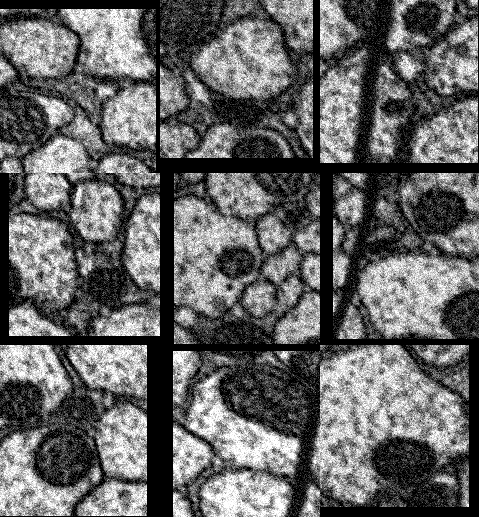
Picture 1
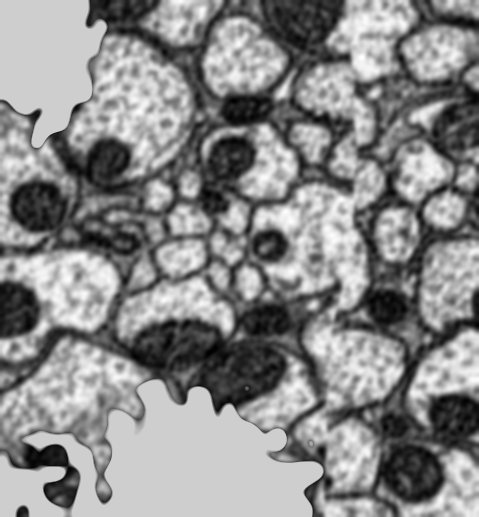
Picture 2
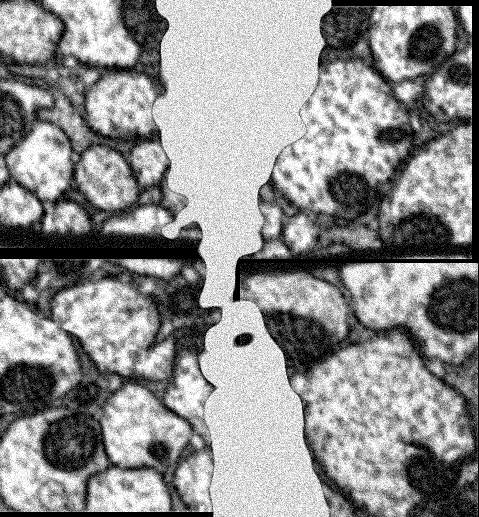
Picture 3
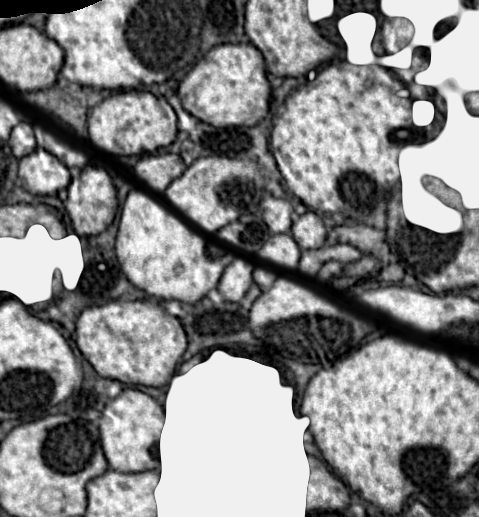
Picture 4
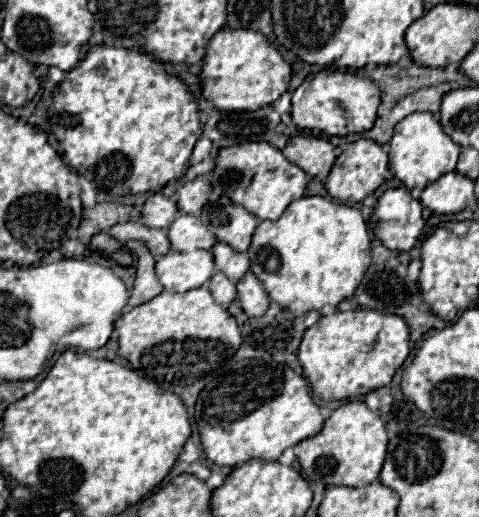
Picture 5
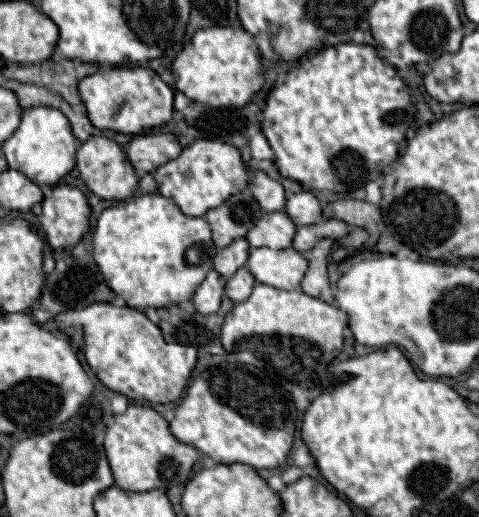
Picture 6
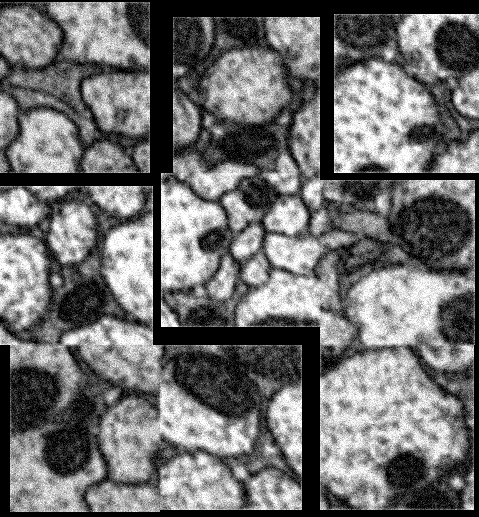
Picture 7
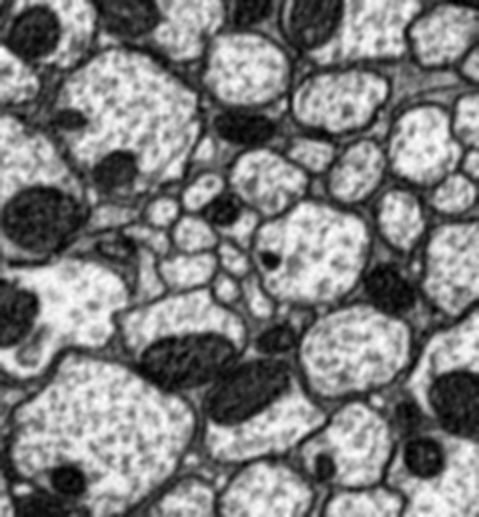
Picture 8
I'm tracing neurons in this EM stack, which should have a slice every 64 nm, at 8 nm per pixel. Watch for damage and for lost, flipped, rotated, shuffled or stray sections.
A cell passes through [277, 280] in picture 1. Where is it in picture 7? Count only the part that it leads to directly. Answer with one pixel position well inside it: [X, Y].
[250, 241]

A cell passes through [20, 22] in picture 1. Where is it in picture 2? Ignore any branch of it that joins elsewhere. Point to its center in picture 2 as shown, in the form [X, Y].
[440, 52]

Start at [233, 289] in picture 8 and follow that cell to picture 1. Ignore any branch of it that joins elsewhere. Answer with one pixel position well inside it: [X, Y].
[292, 289]

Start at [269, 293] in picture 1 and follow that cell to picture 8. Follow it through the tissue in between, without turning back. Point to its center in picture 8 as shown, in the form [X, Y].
[261, 307]

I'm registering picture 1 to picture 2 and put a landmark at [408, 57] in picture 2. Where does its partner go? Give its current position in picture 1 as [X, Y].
[70, 52]

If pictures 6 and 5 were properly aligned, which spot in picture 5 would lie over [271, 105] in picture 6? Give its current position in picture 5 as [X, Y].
[192, 108]

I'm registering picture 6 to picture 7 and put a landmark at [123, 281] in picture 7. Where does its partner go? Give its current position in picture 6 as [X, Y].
[115, 265]

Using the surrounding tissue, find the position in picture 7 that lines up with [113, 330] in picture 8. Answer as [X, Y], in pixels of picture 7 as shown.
[360, 338]

